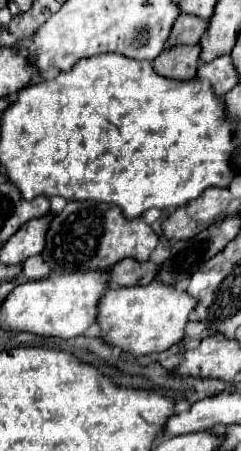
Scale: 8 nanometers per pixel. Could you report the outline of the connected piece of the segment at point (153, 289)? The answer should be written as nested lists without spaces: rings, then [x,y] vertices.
[[[153,281],[149,285],[117,287],[107,289],[99,303],[97,323],[101,325],[101,339],[113,347],[121,347],[133,355],[147,355],[165,351],[185,337],[185,325],[189,323],[189,313],[197,307],[197,301],[187,295],[187,291],[167,287],[165,283]]]

